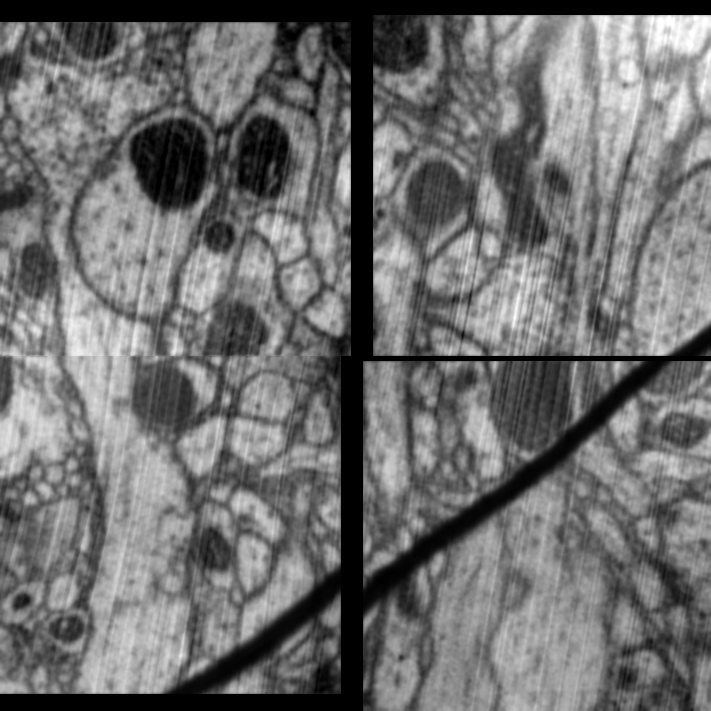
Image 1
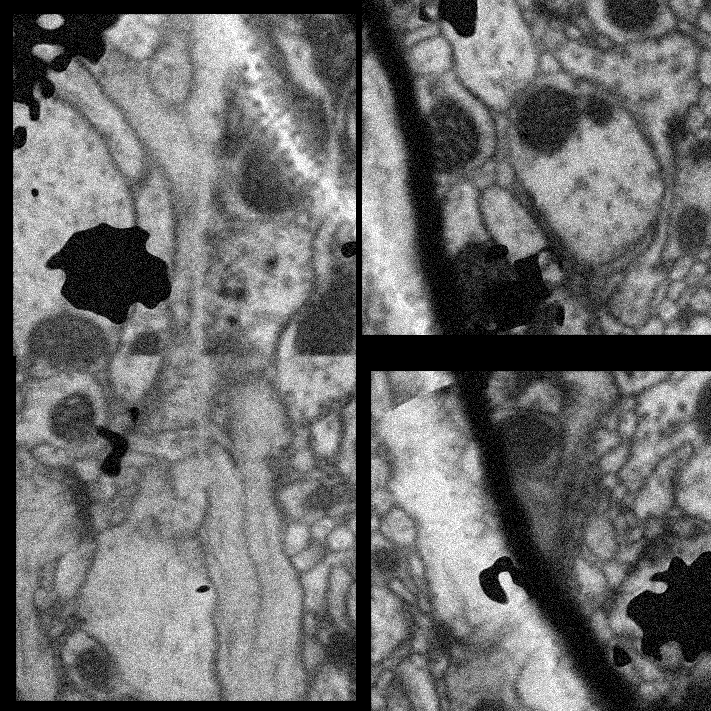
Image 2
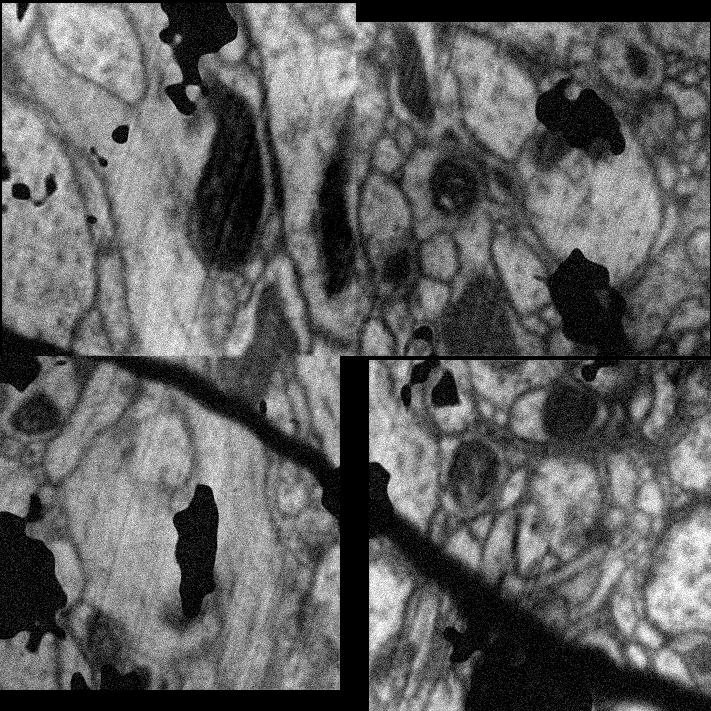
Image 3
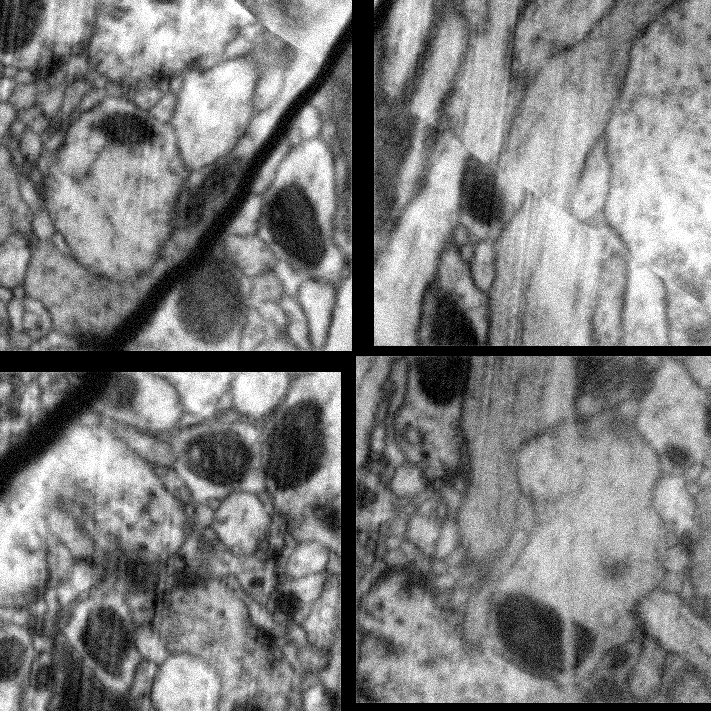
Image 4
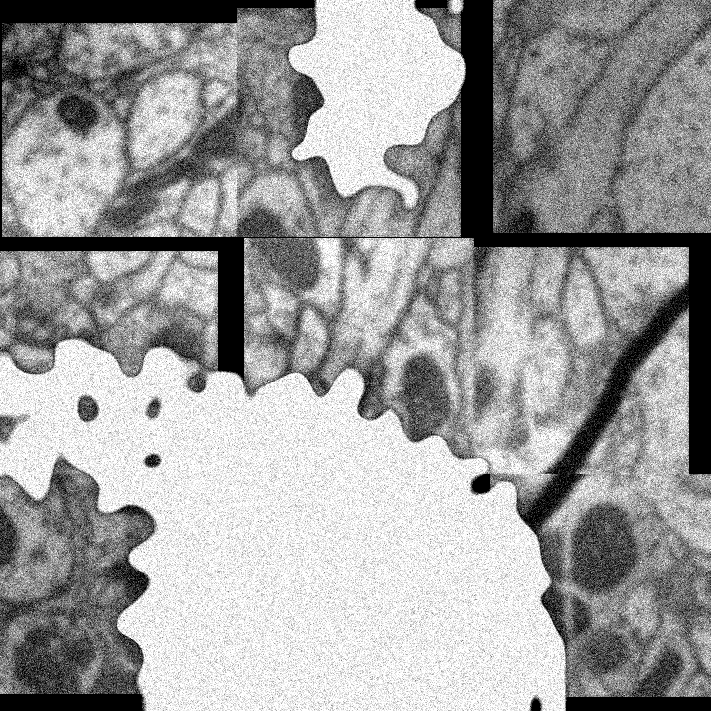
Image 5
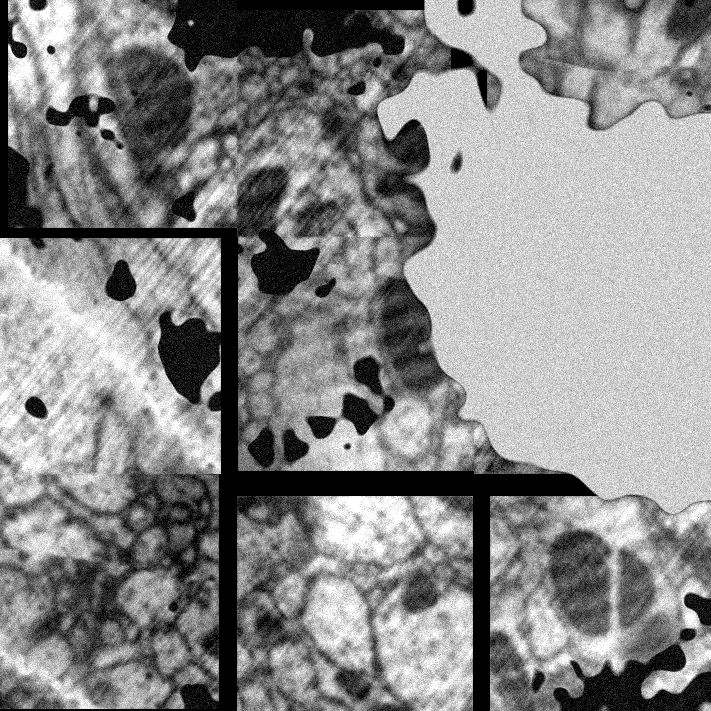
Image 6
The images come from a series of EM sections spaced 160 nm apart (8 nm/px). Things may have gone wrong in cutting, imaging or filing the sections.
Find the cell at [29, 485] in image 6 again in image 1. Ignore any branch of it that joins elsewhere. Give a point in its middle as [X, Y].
[285, 234]

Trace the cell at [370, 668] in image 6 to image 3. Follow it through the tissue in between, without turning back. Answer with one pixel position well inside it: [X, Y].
[500, 100]

